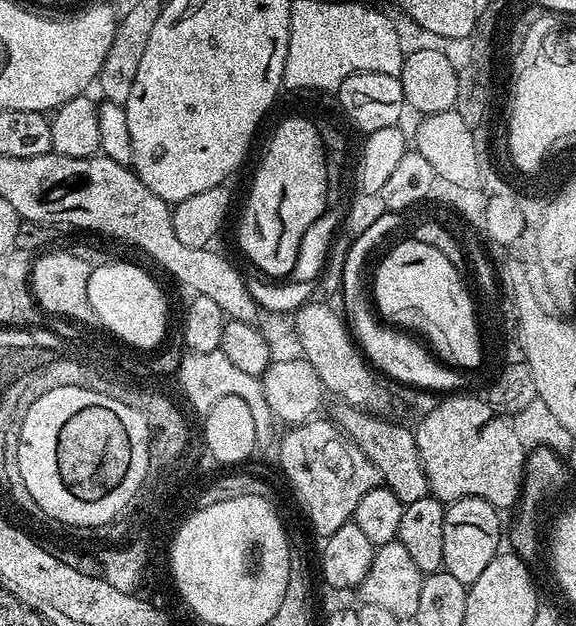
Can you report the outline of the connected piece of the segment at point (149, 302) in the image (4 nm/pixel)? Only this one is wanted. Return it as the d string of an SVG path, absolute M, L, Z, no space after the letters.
M102 263L91 270L88 277L88 301L96 309L98 323L111 336L124 336L124 343L154 343L163 346L168 334L166 299L158 283L142 267L134 263Z

